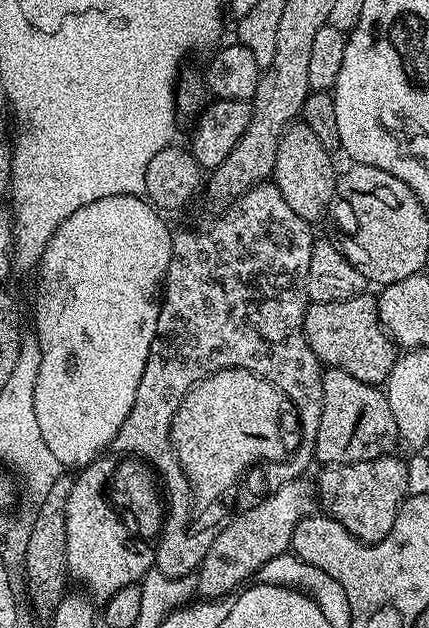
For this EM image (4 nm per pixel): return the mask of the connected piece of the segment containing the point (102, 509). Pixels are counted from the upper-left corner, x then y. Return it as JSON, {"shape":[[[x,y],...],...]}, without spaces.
{"shape":[[[106,459],[92,461],[74,476],[66,511],[66,566],[69,575],[87,584],[90,587],[89,595],[98,602],[109,600],[112,594],[127,588],[129,584],[138,584],[145,573],[155,567],[155,549],[145,539],[135,538],[128,524],[126,529],[125,522],[114,513],[115,505],[108,495],[108,485],[114,476],[116,464],[114,460]]]}

